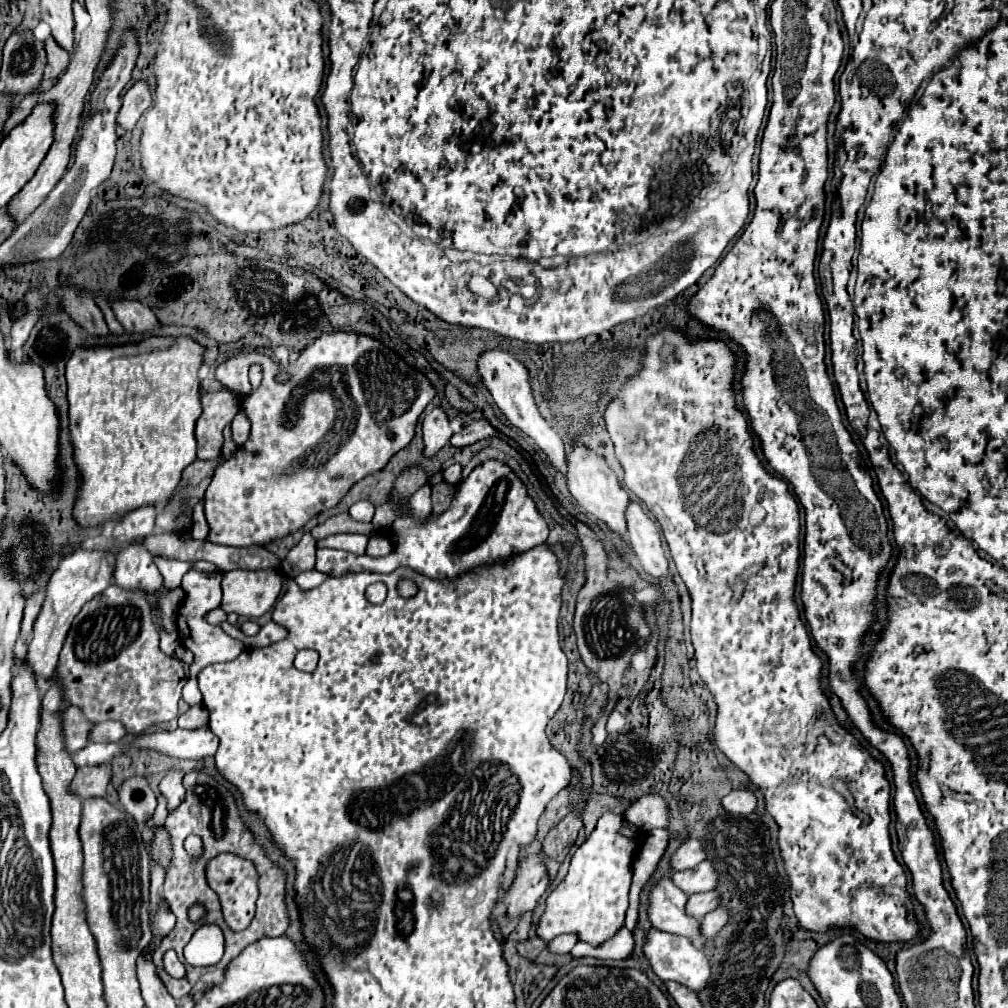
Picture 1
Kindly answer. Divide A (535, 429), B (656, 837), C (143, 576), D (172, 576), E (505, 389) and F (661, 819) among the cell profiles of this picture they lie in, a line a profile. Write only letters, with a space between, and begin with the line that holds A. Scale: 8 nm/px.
A E
B
C
D
F

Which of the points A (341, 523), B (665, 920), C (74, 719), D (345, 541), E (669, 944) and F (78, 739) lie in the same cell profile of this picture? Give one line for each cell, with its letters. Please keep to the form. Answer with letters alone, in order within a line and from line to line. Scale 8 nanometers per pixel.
A
B
C F
D
E

